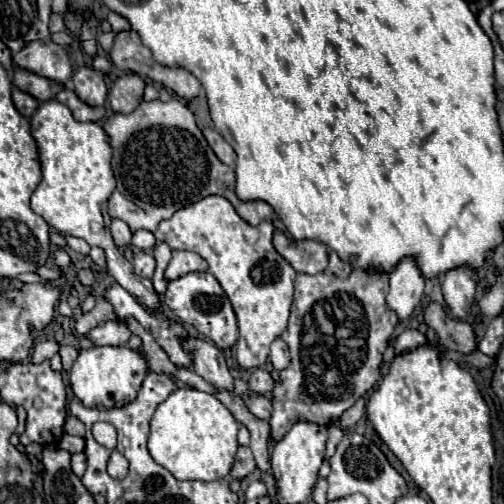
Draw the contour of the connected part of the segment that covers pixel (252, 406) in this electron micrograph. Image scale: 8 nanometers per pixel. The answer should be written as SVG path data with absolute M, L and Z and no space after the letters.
M253 394L253 396L245 402L245 406L247 406L247 410L249 410L253 416L257 416L259 420L269 420L269 418L271 418L273 404L271 404L271 400L269 400L267 396L257 396L257 394Z

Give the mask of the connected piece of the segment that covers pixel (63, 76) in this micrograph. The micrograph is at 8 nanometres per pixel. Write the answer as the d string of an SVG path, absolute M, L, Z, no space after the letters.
M35 40L33 44L27 44L21 52L17 52L13 56L13 62L15 66L45 76L57 84L65 84L73 74L67 50L55 42Z

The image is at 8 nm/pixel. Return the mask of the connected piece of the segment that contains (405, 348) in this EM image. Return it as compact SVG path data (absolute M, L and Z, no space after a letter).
M403 330L403 332L395 338L395 354L411 352L411 350L423 346L425 342L427 342L427 338L425 338L419 330Z

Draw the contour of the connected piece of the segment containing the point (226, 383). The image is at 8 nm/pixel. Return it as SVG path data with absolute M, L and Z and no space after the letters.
M193 338L189 340L189 352L193 352L193 370L201 378L205 378L215 390L229 390L233 394L233 376L215 344Z

